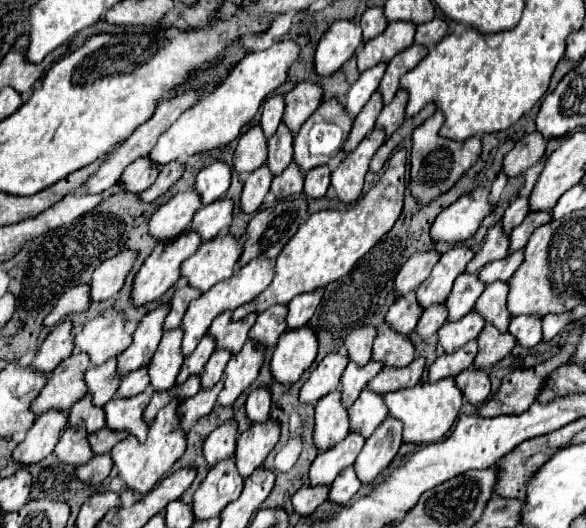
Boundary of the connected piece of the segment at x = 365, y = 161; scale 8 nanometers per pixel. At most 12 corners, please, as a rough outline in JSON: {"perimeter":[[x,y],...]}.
{"perimeter":[[374,127],[332,173],[332,187],[350,205],[364,187],[370,159],[384,141]]}

